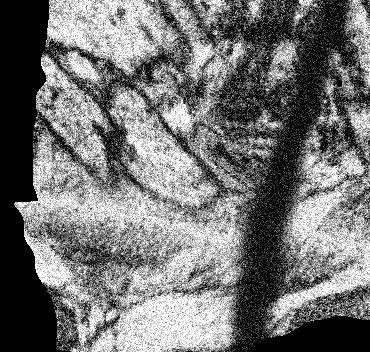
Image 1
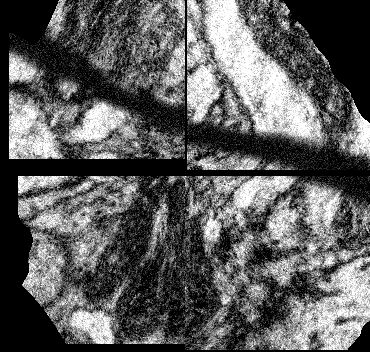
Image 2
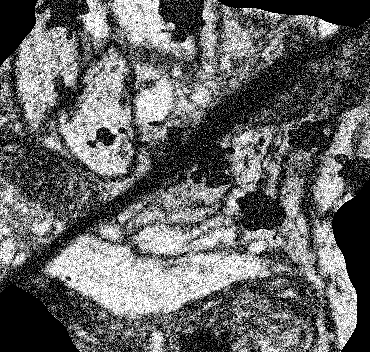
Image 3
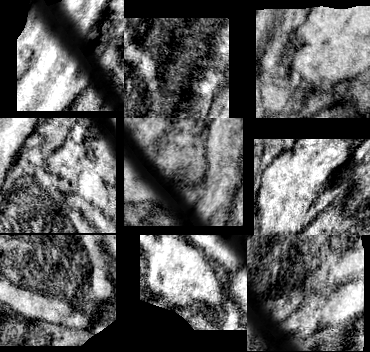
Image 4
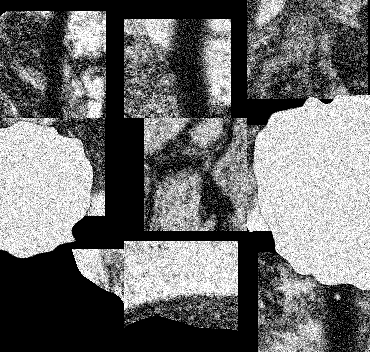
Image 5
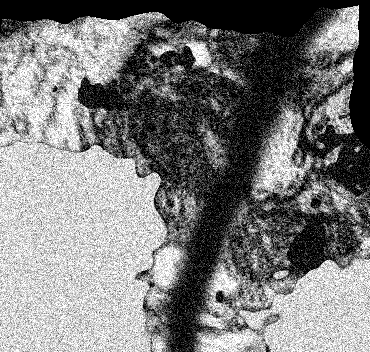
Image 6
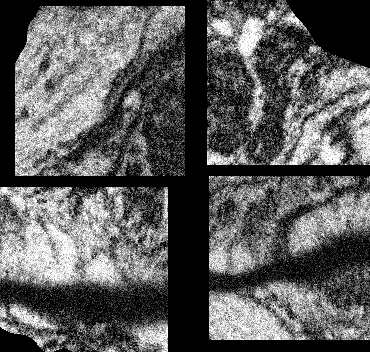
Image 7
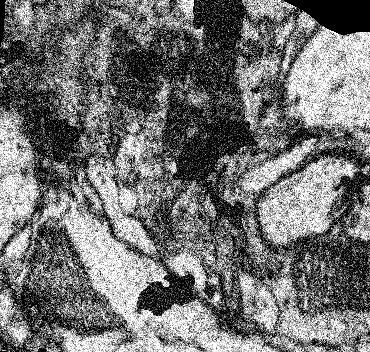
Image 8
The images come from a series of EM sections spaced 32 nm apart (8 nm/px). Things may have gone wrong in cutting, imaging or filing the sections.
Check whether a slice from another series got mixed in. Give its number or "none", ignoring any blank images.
none

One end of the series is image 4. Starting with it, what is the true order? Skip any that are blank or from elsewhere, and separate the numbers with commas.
4, 6, 7, 1, 3, 2, 5, 8

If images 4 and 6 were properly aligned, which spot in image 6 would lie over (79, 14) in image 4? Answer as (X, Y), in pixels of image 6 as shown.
(121, 46)

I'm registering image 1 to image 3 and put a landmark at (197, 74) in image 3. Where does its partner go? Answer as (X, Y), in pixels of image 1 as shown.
(198, 66)

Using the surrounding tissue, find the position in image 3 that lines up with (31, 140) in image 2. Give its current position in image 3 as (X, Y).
(157, 41)

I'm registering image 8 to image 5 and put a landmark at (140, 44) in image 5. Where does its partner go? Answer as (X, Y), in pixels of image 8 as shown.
(63, 230)

